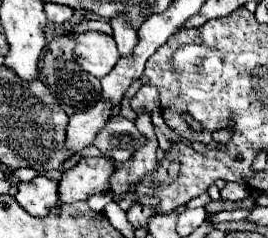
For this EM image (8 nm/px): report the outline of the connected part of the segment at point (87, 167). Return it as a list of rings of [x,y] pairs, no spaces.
[[[86,157],[80,159],[78,165],[70,171],[64,171],[58,187],[58,195],[62,203],[86,201],[94,193],[110,191],[110,175],[114,173],[114,165],[106,157]]]

